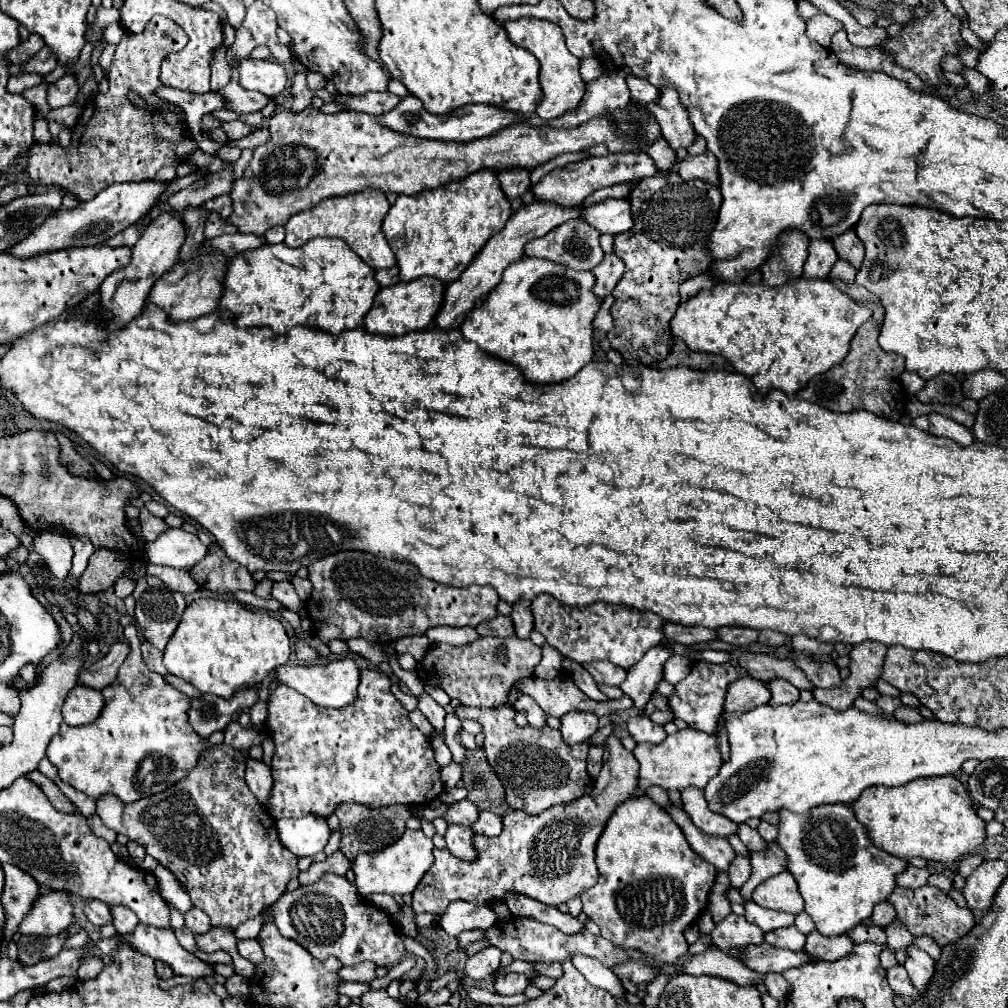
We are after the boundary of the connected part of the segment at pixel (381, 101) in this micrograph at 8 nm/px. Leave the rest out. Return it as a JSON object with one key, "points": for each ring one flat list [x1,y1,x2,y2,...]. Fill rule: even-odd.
{"points":[[368,93,368,95,358,95,356,99,348,99,344,95,336,97,338,103,342,103,346,109,356,109,356,111,364,111,364,113,372,113,372,115,380,115,386,111,392,111,402,99,396,97,394,93]]}

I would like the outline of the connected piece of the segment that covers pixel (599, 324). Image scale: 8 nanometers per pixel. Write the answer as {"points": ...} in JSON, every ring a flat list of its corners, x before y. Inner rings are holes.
{"points":[[606,297,602,309,598,311,598,315,596,315,596,319,594,319,594,327,600,329,600,331,606,331,606,333,612,329,612,317,610,317,610,307,612,307,612,303,614,303,614,299,612,299,612,297]]}

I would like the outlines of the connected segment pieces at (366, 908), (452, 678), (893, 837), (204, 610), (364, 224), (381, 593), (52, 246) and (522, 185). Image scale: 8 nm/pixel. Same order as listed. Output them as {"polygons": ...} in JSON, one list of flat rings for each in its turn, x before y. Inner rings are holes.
{"polygons":[[[324,873,312,885,300,885,296,891,286,891,276,903,266,907,258,917,248,919,236,927,236,939,254,939,260,933,264,915,274,919,274,925,288,939,300,943,316,959,336,955,342,965,356,965,362,961,372,961,382,967,398,965,404,959,404,943,396,923,388,913,366,903,358,897,354,883,346,877]],[[480,637,470,645,432,645,424,659,418,663,416,673,424,683,442,687,452,699,468,707,500,707,508,701,508,689,514,681,530,677,542,659,542,649,530,639,520,637]],[[954,775,922,777,900,787,868,787,868,791,864,791,852,807,854,807,856,819,866,825,874,845,906,861,912,857,922,857,926,861,954,863,970,855,974,849,978,849,986,839,986,831,984,831,986,823,976,815,966,787]],[[204,597,186,607,178,629,164,649,164,667,202,693,230,699,236,691,264,681,264,677,284,665,288,657,290,637,280,619,266,611,252,611,234,599]],[[368,187,358,193,348,193,342,197,330,197,314,205,312,209,300,211,300,215,292,215,286,223,286,239,288,247,300,247,314,237,340,237,368,263,372,269,390,269,396,265,396,257,382,233,382,219,388,213,390,205,386,193,374,187]],[[340,551,328,555,308,567,312,581,312,597,306,603,314,625,320,621,320,639,362,637,372,643,392,643,408,635,424,635,430,627,478,627,498,615,498,593,488,585,448,587,426,579,412,563,376,557,364,551],[320,595,320,597,318,597],[320,609,320,611,318,611],[320,613,320,619,318,619]],[[140,181,140,183,116,183,106,187,92,201,82,201,76,209,60,209,52,219,46,219,42,227,32,231,24,241,20,241,14,249,10,249,16,257,34,257,46,251,58,251,68,247,84,247,98,245,120,233,122,229,136,223,142,215,150,213,162,199,168,189,168,181]],[[522,167,502,169,498,173,498,179,500,179,500,185,502,185,508,199,522,197,530,189,530,171,522,169]]]}

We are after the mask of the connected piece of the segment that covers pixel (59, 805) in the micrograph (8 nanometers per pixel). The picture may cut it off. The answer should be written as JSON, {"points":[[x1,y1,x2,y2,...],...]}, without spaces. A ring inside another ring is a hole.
{"points":[[32,771,32,775,26,775,26,777,32,779,44,791,44,795,50,799,50,803,58,811,62,811,62,813,78,813,78,809,72,805,72,801,48,777,44,777,40,771]]}

